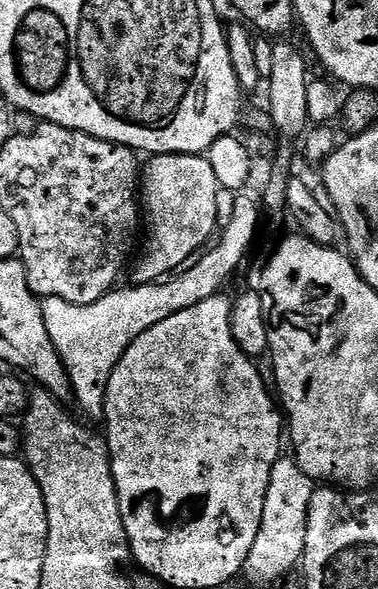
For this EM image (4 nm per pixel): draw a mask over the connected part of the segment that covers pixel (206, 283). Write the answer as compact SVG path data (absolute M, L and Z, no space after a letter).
M247 194L236 196L238 199L229 211L229 220L226 223L224 220L215 242L196 262L186 266L180 273L164 281L122 286L91 305L75 305L62 299L48 298L42 302L41 312L47 333L51 333L51 341L67 369L75 400L91 418L100 420L104 416L107 385L125 350L147 329L159 325L159 321L171 317L176 311L191 309L191 305L199 305L218 294L221 286L240 269L257 235L259 203Z

